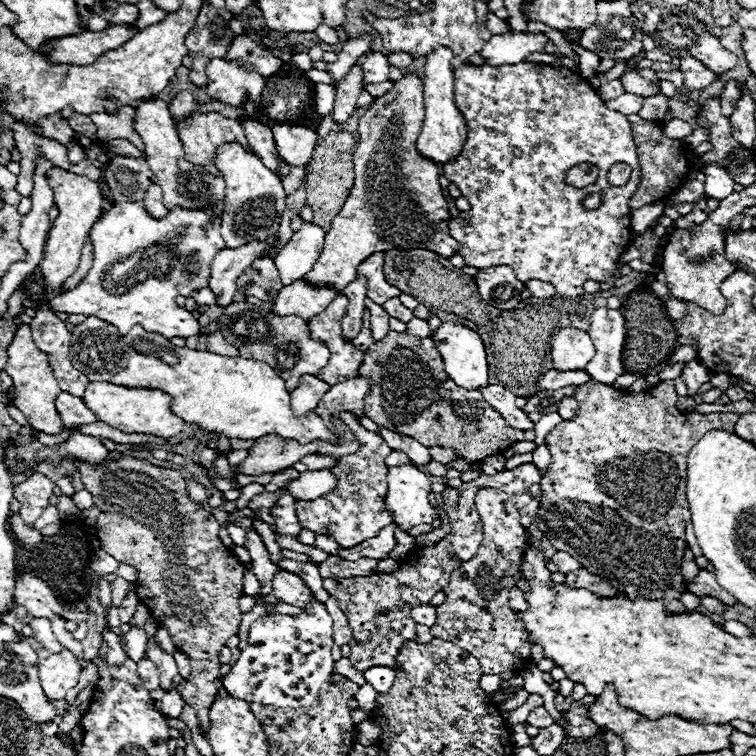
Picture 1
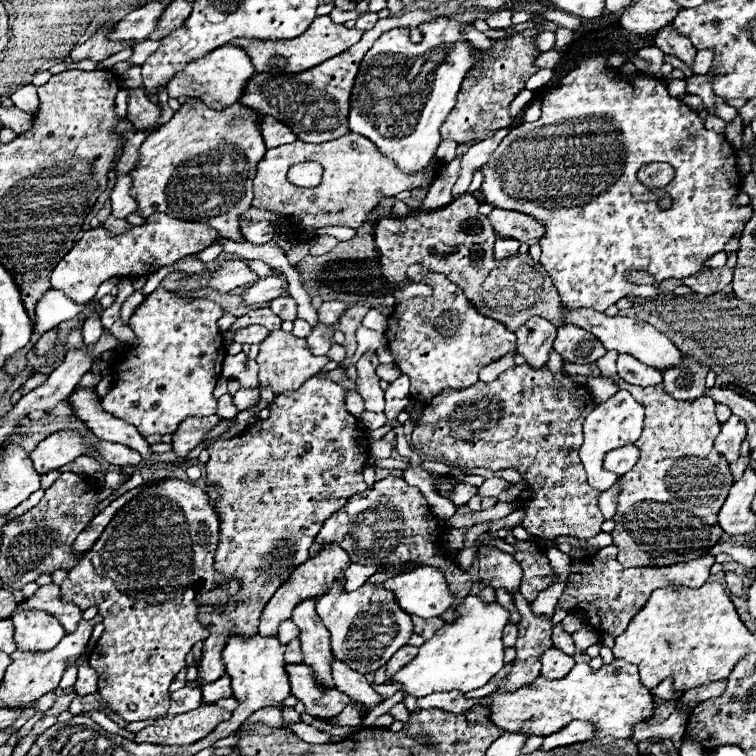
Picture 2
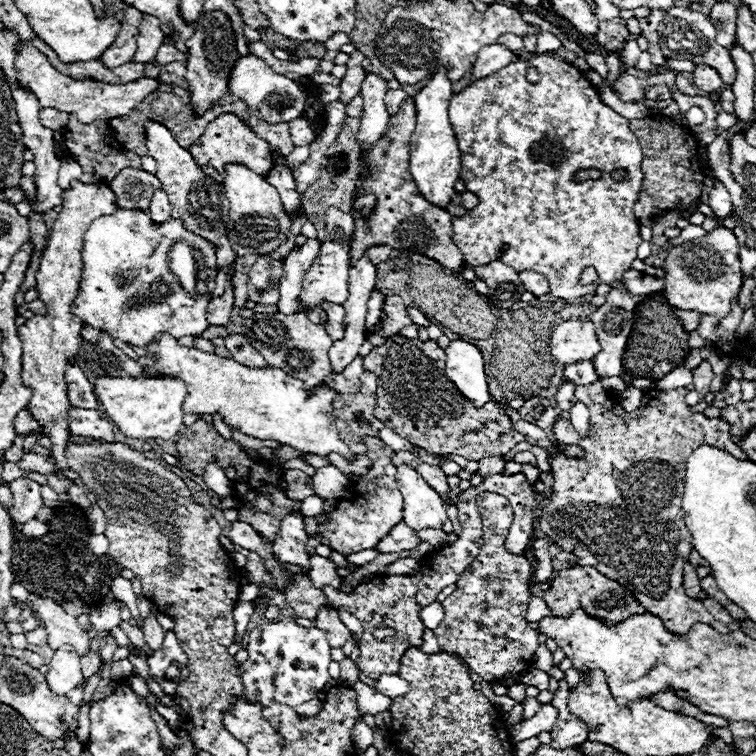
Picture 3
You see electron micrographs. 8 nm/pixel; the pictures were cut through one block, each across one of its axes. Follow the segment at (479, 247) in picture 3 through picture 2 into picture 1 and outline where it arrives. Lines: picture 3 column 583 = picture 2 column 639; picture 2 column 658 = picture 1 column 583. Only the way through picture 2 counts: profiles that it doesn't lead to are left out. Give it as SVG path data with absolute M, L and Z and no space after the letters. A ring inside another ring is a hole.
M532 62L504 66L462 64L456 68L454 78L454 100L466 120L468 138L456 160L444 166L444 176L454 182L472 204L468 212L460 212L450 224L452 238L458 242L458 252L468 266L488 268L508 264L524 284L538 278L552 282L556 292L564 298L582 296L582 284L586 280L604 280L614 272L618 258L632 240L628 202L640 182L640 164L626 116L608 110L586 78L562 66L552 68L544 64L542 68ZM580 162L590 162L600 170L590 190L570 186L564 180L566 172ZM616 162L624 162L632 168L630 180L624 186L610 186L606 180L610 166ZM590 192L604 194L598 210L586 210L582 206L582 200Z

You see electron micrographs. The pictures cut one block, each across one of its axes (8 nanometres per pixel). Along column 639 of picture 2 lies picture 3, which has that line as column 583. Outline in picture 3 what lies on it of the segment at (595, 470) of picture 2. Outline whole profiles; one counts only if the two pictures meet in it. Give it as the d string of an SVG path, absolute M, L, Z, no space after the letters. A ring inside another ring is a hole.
M578 400L568 412L570 412L570 418L568 418L568 420L570 420L570 424L576 428L576 432L578 432L582 438L584 438L584 436L590 436L592 430L590 430L590 422L588 422L588 418L590 418L588 406Z

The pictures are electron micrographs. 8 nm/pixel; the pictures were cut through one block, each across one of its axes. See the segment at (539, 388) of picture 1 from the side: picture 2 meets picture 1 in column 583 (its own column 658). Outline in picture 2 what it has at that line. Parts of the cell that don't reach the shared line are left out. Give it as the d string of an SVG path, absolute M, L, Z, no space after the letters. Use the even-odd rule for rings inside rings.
M618 356L618 374L624 382L636 386L656 386L662 384L662 372L656 368L648 368L640 364L634 356Z

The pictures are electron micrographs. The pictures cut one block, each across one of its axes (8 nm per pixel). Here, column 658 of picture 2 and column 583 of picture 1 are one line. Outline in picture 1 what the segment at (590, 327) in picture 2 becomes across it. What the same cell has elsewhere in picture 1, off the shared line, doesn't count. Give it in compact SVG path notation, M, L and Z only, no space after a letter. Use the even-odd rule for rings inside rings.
M560 328L552 340L552 364L560 372L584 370L594 356L594 344L588 332L580 328Z

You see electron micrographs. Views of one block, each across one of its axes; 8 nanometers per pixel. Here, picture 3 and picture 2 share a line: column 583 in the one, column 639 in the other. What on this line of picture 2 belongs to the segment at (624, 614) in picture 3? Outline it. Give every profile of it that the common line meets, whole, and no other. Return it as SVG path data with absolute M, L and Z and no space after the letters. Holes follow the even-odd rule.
M606 546L598 550L592 558L584 558L578 564L570 564L570 576L564 594L560 596L558 606L566 610L584 610L584 614L590 618L588 622L596 626L596 632L600 634L614 634L618 636L624 632L632 616L642 608L642 604L648 600L648 596L656 588L664 586L688 586L688 588L700 588L708 576L710 568L716 562L714 556L706 556L700 560L690 560L690 562L680 562L664 568L650 568L650 566L632 566L624 568L616 560L618 548Z

